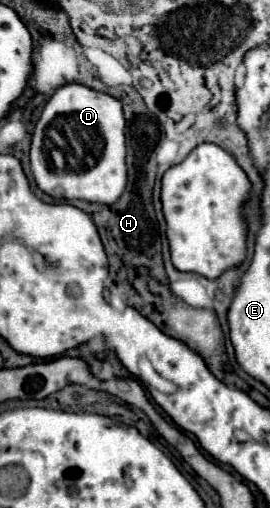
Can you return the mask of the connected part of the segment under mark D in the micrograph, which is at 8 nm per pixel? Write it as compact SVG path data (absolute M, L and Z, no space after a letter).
M69 83L59 87L47 101L31 141L31 173L37 187L55 199L81 199L89 203L113 205L127 183L125 167L125 117L121 103L111 95L99 93L85 85Z

